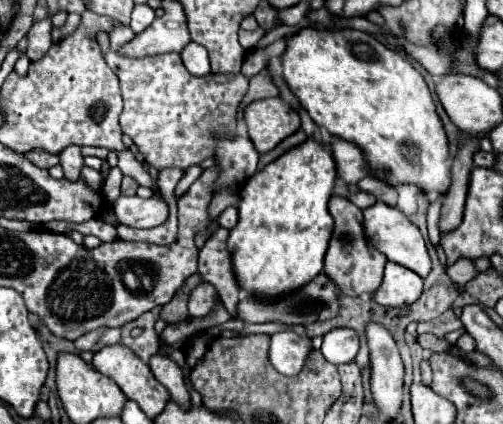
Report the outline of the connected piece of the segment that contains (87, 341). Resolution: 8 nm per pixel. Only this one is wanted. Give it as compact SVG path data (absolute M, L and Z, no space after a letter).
M107 327L88 332L74 341L76 349L79 352L89 351L98 342Z

